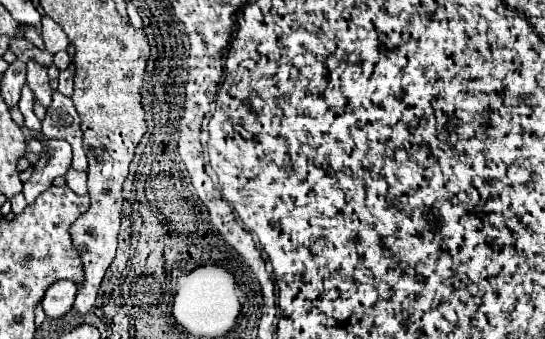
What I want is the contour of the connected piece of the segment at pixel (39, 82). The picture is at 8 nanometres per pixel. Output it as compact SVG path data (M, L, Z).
M28 60L28 72L26 72L26 84L30 86L30 90L34 92L34 98L36 102L40 102L44 108L50 106L50 96L52 96L52 88L48 84L48 74L46 74L46 68L40 66L38 62L34 60Z

